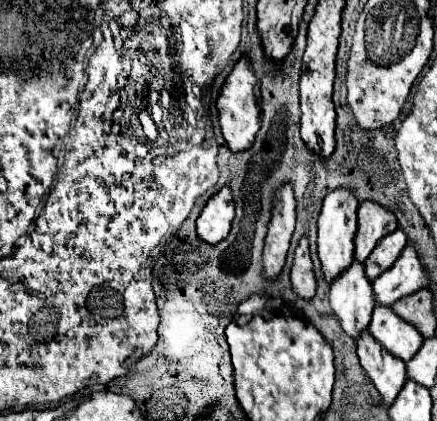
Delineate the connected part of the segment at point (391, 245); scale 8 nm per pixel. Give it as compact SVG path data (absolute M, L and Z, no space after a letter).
M395 229L387 237L383 237L377 243L377 247L373 249L373 253L365 261L367 279L375 279L383 271L387 271L399 259L399 255L405 249L405 245L407 245L407 237L405 237L405 233L401 229Z

